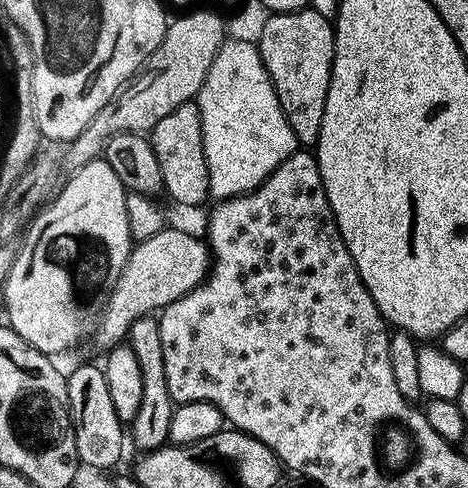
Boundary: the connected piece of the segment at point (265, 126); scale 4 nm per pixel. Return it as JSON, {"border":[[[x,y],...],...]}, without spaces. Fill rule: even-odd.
{"border":[[[225,40],[214,55],[214,63],[210,63],[210,71],[198,94],[198,104],[202,115],[202,135],[208,164],[208,191],[213,198],[239,197],[241,193],[257,189],[291,153],[297,152],[296,136],[294,131],[290,131],[290,123],[286,123],[286,115],[282,115],[278,95],[255,44]]]}

